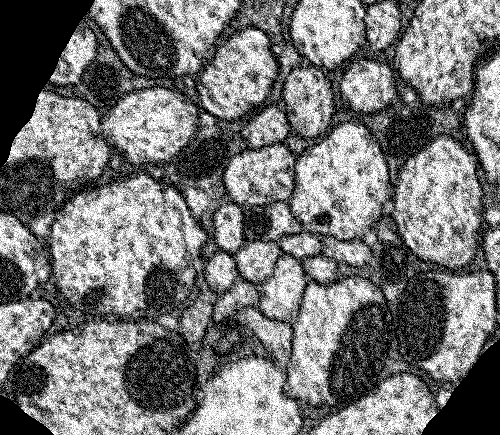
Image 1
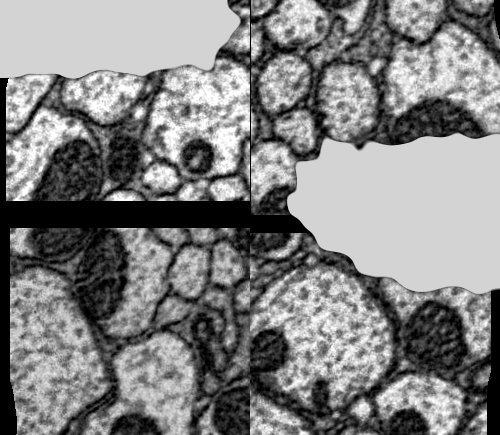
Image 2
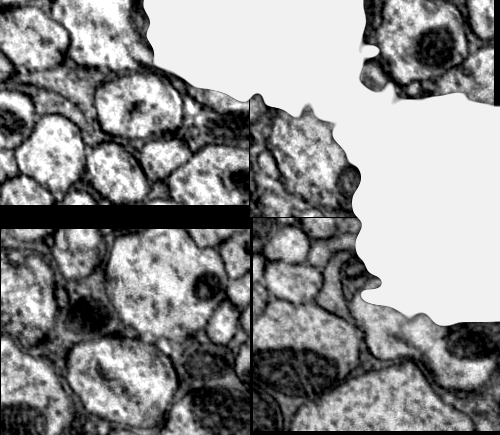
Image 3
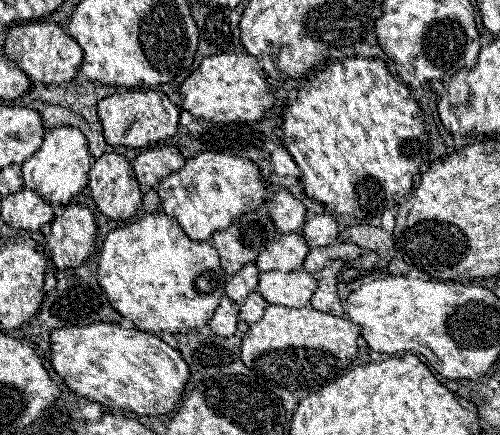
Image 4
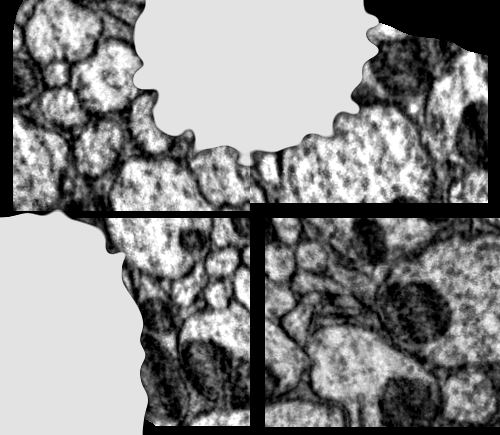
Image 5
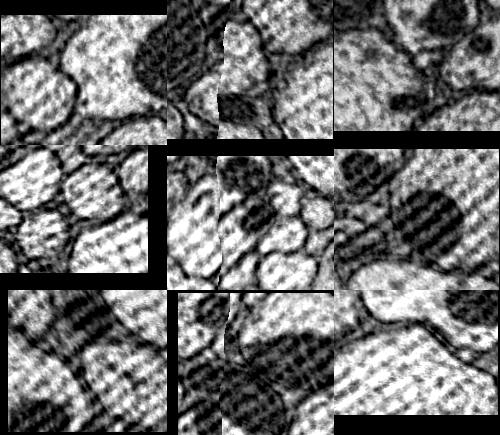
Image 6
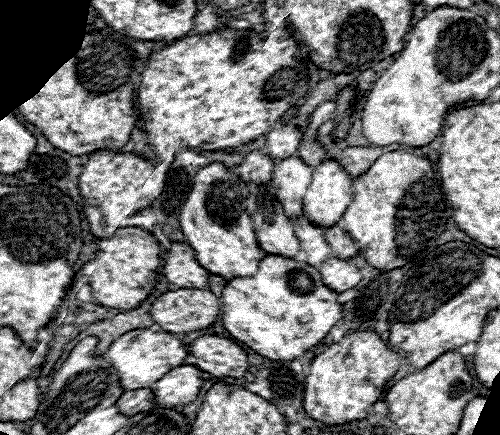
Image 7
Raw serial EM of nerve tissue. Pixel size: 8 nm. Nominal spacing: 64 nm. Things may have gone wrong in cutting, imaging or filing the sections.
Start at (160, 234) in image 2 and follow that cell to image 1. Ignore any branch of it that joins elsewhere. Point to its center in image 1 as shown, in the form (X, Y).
(322, 269)

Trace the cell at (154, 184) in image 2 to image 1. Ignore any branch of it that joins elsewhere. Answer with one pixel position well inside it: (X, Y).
(356, 253)

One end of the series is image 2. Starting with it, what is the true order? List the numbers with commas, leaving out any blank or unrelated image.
2, 7, 6, 3, 4, 5, 1

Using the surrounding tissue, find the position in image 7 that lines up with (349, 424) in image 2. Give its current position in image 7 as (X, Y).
(226, 10)

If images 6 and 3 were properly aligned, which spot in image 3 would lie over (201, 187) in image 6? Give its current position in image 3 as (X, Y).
(201, 153)

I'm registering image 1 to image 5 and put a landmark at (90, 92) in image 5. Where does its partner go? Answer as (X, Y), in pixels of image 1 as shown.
(351, 30)

